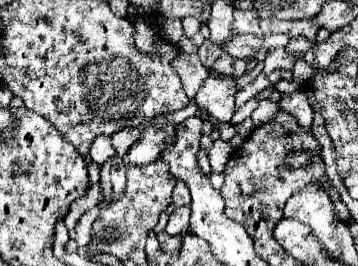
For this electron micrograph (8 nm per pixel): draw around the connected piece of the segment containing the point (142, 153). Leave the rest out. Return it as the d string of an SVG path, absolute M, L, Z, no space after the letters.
M160 122L158 128L146 130L146 134L142 134L142 138L138 138L138 142L130 146L126 154L128 164L146 166L154 162L160 156L160 152L172 142L172 134L174 134L174 124L166 124L166 122Z

